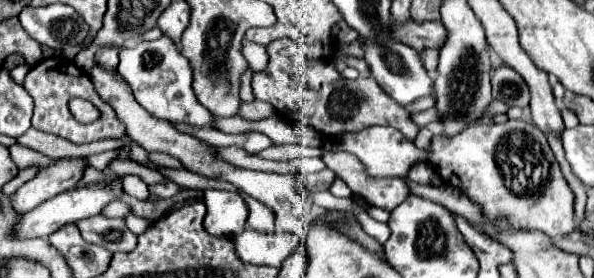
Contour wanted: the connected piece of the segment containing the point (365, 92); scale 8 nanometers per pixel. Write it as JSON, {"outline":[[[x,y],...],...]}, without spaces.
{"outline":[[[289,39],[269,43],[267,53],[267,71],[253,75],[253,93],[255,99],[271,103],[281,117],[309,125],[327,137],[357,133],[371,125],[389,125],[399,129],[409,141],[415,141],[419,125],[413,123],[411,113],[397,105],[373,77],[359,77],[357,81],[343,79],[331,61],[315,61],[311,65],[287,63],[287,59],[297,59],[297,45]]]}

